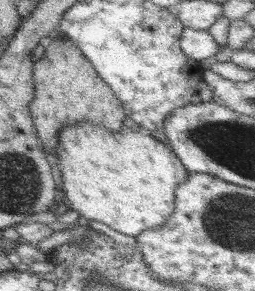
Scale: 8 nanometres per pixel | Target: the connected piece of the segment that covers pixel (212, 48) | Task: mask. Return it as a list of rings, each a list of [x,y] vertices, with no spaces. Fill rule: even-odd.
[[[185,28],[182,32],[179,46],[190,59],[197,62],[204,61],[204,59],[214,61],[216,53],[220,50],[220,45],[208,30],[190,28]]]

